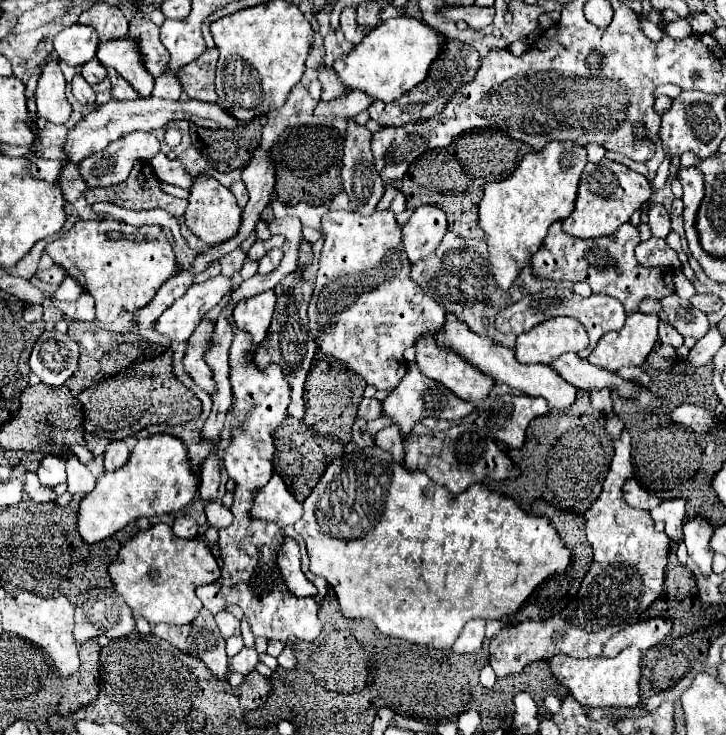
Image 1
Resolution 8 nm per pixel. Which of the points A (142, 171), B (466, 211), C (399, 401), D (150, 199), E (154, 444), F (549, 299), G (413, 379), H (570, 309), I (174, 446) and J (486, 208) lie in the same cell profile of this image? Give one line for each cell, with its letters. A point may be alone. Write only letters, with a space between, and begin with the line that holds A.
A D
B
C G
E I
F H
J

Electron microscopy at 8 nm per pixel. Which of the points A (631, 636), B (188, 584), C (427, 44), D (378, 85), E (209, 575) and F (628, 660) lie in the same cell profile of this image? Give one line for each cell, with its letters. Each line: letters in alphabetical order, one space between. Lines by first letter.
A
B E
C D
F

